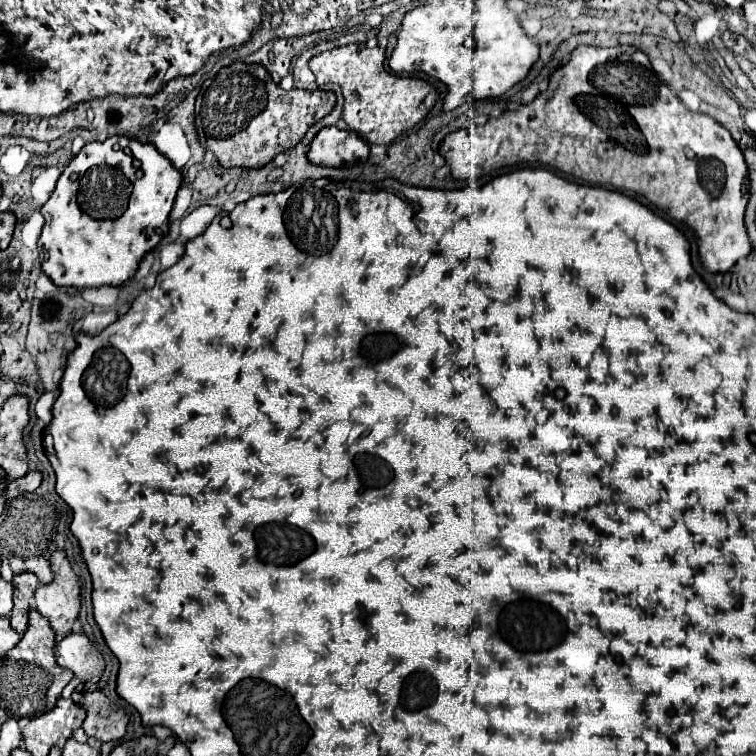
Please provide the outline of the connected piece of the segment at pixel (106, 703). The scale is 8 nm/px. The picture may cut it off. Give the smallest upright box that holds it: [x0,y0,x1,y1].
[83,691,127,741]

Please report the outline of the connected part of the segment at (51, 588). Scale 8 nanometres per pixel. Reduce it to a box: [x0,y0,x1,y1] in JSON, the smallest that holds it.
[35,551,79,639]

